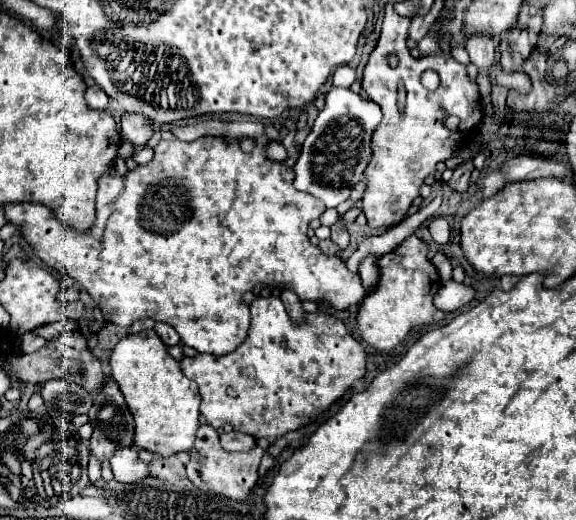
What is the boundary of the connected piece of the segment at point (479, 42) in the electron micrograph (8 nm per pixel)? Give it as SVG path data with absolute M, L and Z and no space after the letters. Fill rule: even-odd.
M471 36L465 46L471 62L477 66L479 72L491 74L493 70L493 56L495 56L495 40L491 36Z

